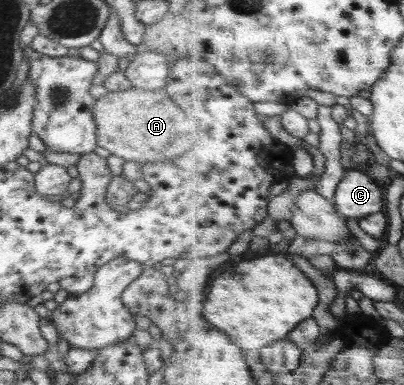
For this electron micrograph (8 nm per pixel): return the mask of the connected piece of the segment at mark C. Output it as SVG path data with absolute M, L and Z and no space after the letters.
M352 168L338 187L335 206L341 214L359 221L384 211L386 203L385 187L372 175Z

